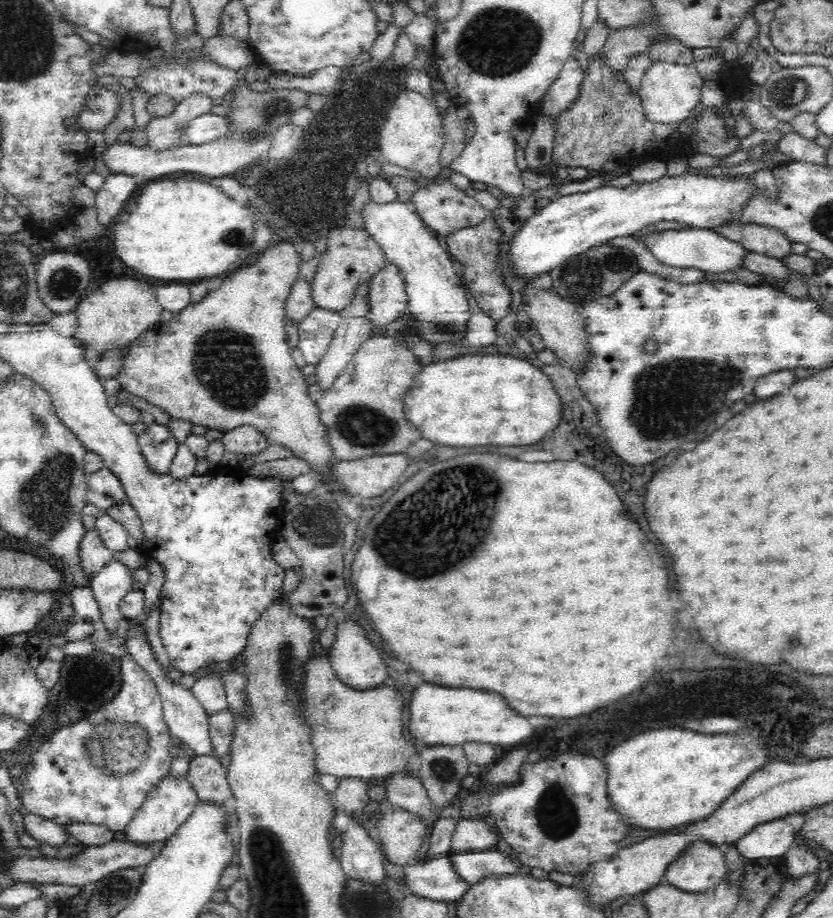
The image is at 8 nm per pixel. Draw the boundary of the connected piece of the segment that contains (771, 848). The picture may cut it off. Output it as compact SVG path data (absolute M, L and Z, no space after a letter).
M785 818L756 825L735 844L735 850L746 862L756 859L782 858L794 845L795 829Z

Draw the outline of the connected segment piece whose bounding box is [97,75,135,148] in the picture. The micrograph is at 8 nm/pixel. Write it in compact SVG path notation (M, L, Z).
M114 75L101 76L97 82L107 90L112 90L119 99L118 108L112 122L104 128L104 142L106 148L113 146L117 141L117 136L122 132L133 128L135 125L133 97L129 89L119 83L118 78Z

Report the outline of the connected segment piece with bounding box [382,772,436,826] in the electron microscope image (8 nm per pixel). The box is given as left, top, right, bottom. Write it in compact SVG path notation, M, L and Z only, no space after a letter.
M412 772L393 773L382 780L382 786L386 792L385 801L391 806L420 817L429 826L435 823L431 801L418 776Z

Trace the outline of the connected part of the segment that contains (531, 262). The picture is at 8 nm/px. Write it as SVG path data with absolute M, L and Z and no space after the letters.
M685 172L678 176L664 176L650 182L636 182L625 188L612 185L600 186L587 192L578 192L550 201L542 210L534 214L510 240L508 244L508 262L510 270L522 280L530 280L542 272L554 270L567 258L588 252L592 247L604 246L615 238L632 237L644 227L658 221L678 222L686 227L716 230L724 223L732 224L739 217L743 204L753 193L753 175L744 176L710 176L707 172L696 174Z

